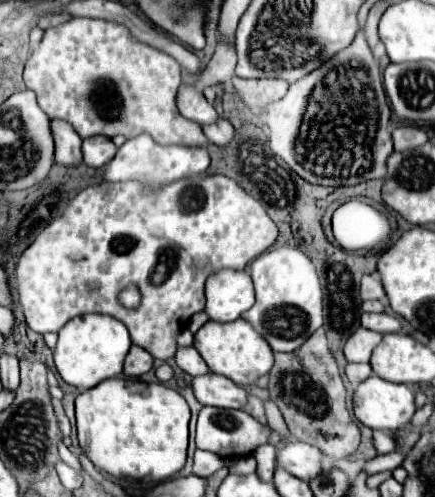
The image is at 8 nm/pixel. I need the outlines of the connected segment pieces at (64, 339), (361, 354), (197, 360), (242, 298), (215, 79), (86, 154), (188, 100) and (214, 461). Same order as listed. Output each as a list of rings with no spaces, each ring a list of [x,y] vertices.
[[[89,313],[65,323],[59,331],[59,341],[53,351],[57,371],[61,379],[77,389],[91,389],[109,377],[117,377],[123,373],[123,361],[129,353],[131,339],[127,327],[109,317],[99,313]]]
[[[359,327],[345,343],[343,353],[349,363],[369,363],[373,349],[381,343],[383,335]]]
[[[187,347],[187,349],[179,349],[175,353],[175,361],[177,365],[189,373],[191,377],[199,377],[199,375],[207,375],[209,367],[207,363],[201,359],[201,355],[195,351],[195,347]]]
[[[221,269],[205,283],[205,313],[213,321],[235,321],[255,303],[253,281],[247,271]]]
[[[217,41],[217,49],[209,61],[209,65],[199,73],[199,83],[205,85],[217,85],[217,83],[229,83],[231,77],[235,75],[235,47],[223,45]]]
[[[89,137],[89,139],[83,139],[83,161],[89,165],[89,167],[103,167],[107,161],[111,161],[117,153],[117,147],[113,145],[113,141],[109,137]]]
[[[181,85],[177,101],[179,101],[179,113],[189,121],[195,121],[199,125],[211,125],[213,121],[219,119],[213,105],[209,105],[203,93],[197,91],[193,85]]]
[[[201,449],[195,451],[195,455],[193,455],[193,475],[197,475],[197,477],[209,477],[219,467],[223,467],[223,459],[219,459],[215,453],[201,451]]]

